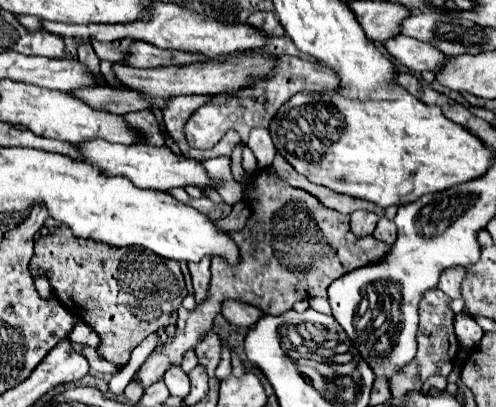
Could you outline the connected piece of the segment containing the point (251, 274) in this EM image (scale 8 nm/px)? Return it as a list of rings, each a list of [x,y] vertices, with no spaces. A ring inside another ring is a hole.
[[[264,168],[256,174],[256,188],[254,188],[254,202],[250,204],[252,216],[244,230],[232,232],[234,242],[240,246],[240,264],[228,266],[224,260],[214,258],[212,260],[212,282],[210,282],[210,296],[204,304],[196,306],[194,312],[188,312],[186,308],[178,310],[178,324],[176,334],[168,338],[162,346],[158,346],[146,362],[138,368],[134,374],[134,380],[148,388],[154,382],[158,382],[166,368],[174,362],[182,362],[182,354],[188,348],[196,348],[200,338],[208,332],[212,326],[214,316],[220,312],[220,306],[224,300],[242,300],[256,308],[260,308],[264,314],[284,314],[292,308],[298,300],[308,300],[314,296],[326,296],[326,288],[340,276],[374,262],[384,260],[384,256],[390,252],[391,246],[377,240],[374,236],[366,236],[355,242],[348,242],[348,216],[326,208],[316,200],[312,194],[292,188],[284,180],[276,176],[272,168]],[[298,214],[306,214],[314,220],[318,230],[318,240],[314,236],[298,236]]]

